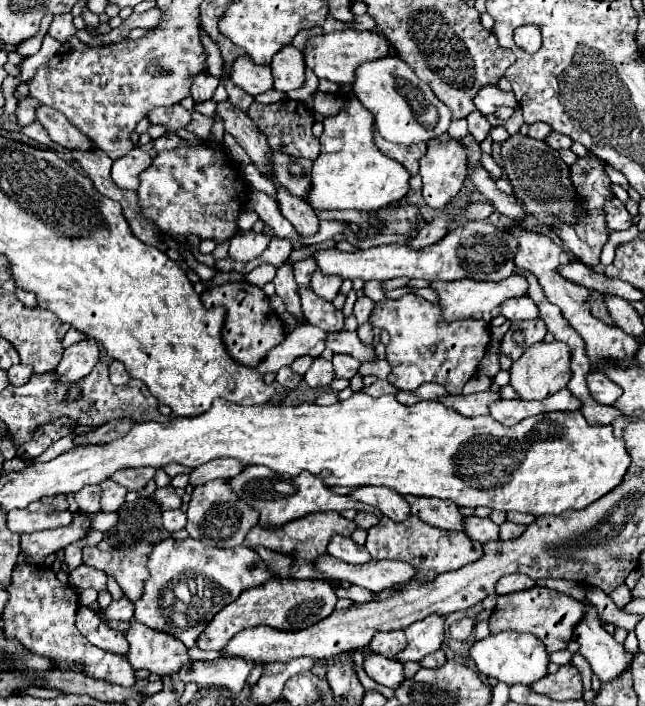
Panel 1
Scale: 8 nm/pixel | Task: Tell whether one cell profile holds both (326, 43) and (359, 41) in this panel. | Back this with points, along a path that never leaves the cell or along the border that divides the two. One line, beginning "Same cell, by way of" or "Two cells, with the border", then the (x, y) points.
Same cell, by way of (351, 49)

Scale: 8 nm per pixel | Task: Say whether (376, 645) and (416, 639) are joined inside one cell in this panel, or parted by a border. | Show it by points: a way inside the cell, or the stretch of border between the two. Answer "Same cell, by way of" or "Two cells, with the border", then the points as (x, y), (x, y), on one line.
Two cells, with the border (397, 661), (397, 656), (400, 655), (401, 652), (404, 652), (405, 648), (407, 647), (407, 637), (405, 636), (404, 631)

